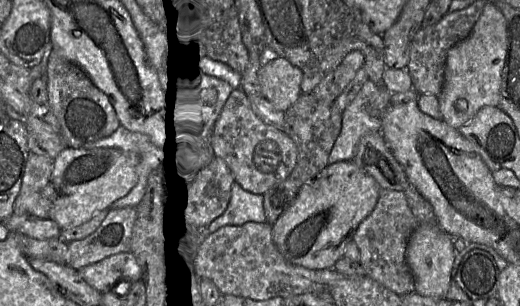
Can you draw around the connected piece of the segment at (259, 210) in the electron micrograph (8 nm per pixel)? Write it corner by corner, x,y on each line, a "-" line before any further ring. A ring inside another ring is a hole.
234,182
229,204
225,212
209,224
209,235
227,225
266,222
263,204
263,194
251,193

